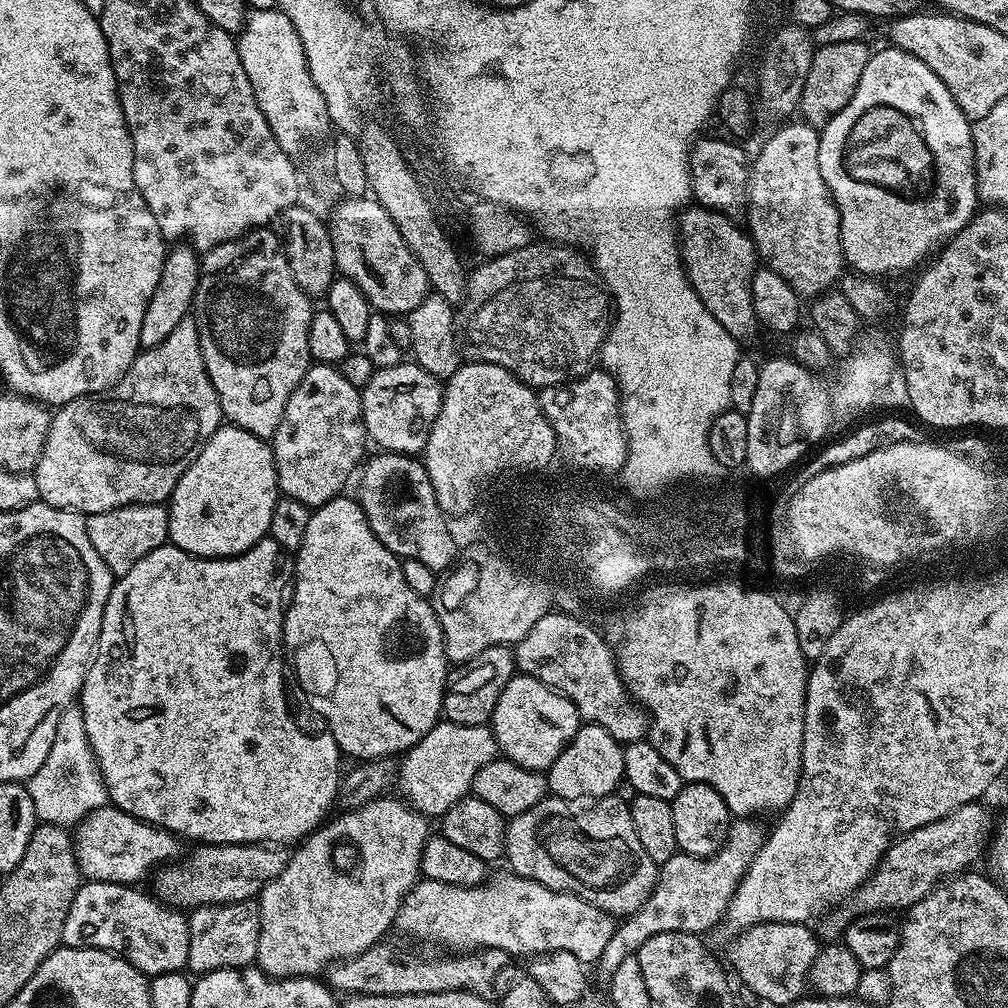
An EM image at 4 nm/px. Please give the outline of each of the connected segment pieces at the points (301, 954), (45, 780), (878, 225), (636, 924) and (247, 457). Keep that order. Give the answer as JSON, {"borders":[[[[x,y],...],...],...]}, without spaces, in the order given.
{"borders":[[[[384,799],[348,808],[337,820],[329,819],[295,849],[296,853],[289,855],[282,874],[265,886],[258,897],[260,933],[256,964],[260,971],[273,978],[316,978],[324,967],[327,969],[341,960],[362,954],[387,937],[384,935],[388,927],[395,925],[401,900],[418,883],[420,854],[430,829],[429,821],[409,808],[403,799]]],[[[69,706],[55,717],[58,730],[54,730],[54,742],[46,762],[26,782],[30,802],[34,802],[34,814],[37,821],[46,824],[74,826],[84,816],[109,803],[108,791],[100,777],[100,769],[92,753],[90,742],[86,738],[86,718],[79,706]]],[[[897,46],[887,47],[881,52],[873,51],[869,55],[866,70],[862,70],[862,78],[858,78],[858,90],[854,90],[854,98],[850,98],[850,102],[846,102],[846,106],[842,106],[842,110],[838,110],[834,118],[830,118],[828,125],[820,132],[818,146],[818,166],[840,215],[840,237],[847,267],[871,278],[888,270],[904,270],[914,265],[940,238],[944,240],[961,232],[978,211],[974,142],[968,115],[960,109],[958,102],[954,102],[950,90],[946,90],[942,78],[938,78],[938,74],[934,74],[930,66]]],[[[736,818],[731,821],[724,844],[712,856],[685,856],[677,854],[662,865],[658,872],[656,888],[652,896],[621,926],[613,927],[610,942],[602,950],[598,968],[604,974],[618,970],[622,958],[635,956],[636,951],[654,934],[663,932],[695,932],[704,934],[707,928],[725,919],[728,903],[742,882],[750,862],[764,844],[765,829],[760,829],[752,818]]],[[[221,426],[204,443],[192,465],[182,474],[182,478],[178,478],[178,486],[172,492],[167,505],[169,541],[177,548],[189,552],[191,556],[240,556],[268,536],[270,514],[274,514],[277,499],[276,463],[269,441],[259,440],[254,434],[235,426]]]]}

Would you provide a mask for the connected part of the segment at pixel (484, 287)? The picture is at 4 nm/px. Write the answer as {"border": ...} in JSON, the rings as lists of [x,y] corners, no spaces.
{"border":[[[529,242],[510,254],[493,256],[485,259],[476,269],[468,272],[468,289],[464,292],[464,298],[460,301],[454,312],[454,327],[456,330],[456,343],[458,352],[465,361],[478,364],[493,364],[510,370],[519,380],[527,384],[533,390],[541,388],[554,388],[562,384],[579,380],[590,371],[593,371],[600,355],[600,349],[604,347],[604,340],[608,336],[610,327],[610,296],[606,291],[597,271],[592,266],[592,261],[585,253],[568,247],[567,244],[555,242]]]}

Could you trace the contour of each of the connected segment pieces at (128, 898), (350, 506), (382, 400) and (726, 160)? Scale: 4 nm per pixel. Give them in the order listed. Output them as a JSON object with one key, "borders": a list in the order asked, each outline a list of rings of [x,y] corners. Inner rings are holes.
{"borders":[[[[105,880],[81,883],[62,926],[65,948],[97,948],[129,960],[145,976],[181,971],[188,963],[190,934],[188,916],[161,904],[155,895],[139,892],[139,887],[111,884]]],[[[351,495],[336,496],[312,513],[310,526],[306,526],[306,538],[302,538],[302,546],[294,556],[294,587],[286,604],[282,644],[287,651],[288,648],[292,651],[290,664],[291,667],[292,664],[296,667],[296,680],[300,683],[301,690],[308,695],[313,710],[321,712],[328,719],[327,731],[334,737],[336,745],[340,747],[345,757],[357,756],[355,759],[360,762],[376,762],[381,758],[388,758],[384,756],[394,755],[395,752],[403,754],[415,746],[441,719],[444,710],[444,687],[448,681],[450,661],[444,652],[444,635],[436,612],[425,597],[414,594],[414,590],[410,590],[406,578],[402,578],[401,557],[386,550],[386,546],[374,534],[374,530],[370,530],[362,506]]],[[[401,362],[389,368],[375,369],[370,382],[366,382],[360,393],[367,439],[386,452],[423,453],[443,397],[441,381],[420,364]]],[[[697,139],[693,143],[692,151],[688,153],[688,169],[695,203],[699,207],[710,208],[731,218],[743,217],[748,206],[750,156],[736,145],[739,143],[731,139],[704,139]]]]}

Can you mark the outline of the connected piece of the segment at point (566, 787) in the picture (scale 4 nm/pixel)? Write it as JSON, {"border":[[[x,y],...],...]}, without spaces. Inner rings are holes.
{"border":[[[581,723],[574,738],[546,769],[548,790],[553,797],[569,802],[584,802],[589,798],[610,796],[624,779],[624,750],[602,726]]]}

